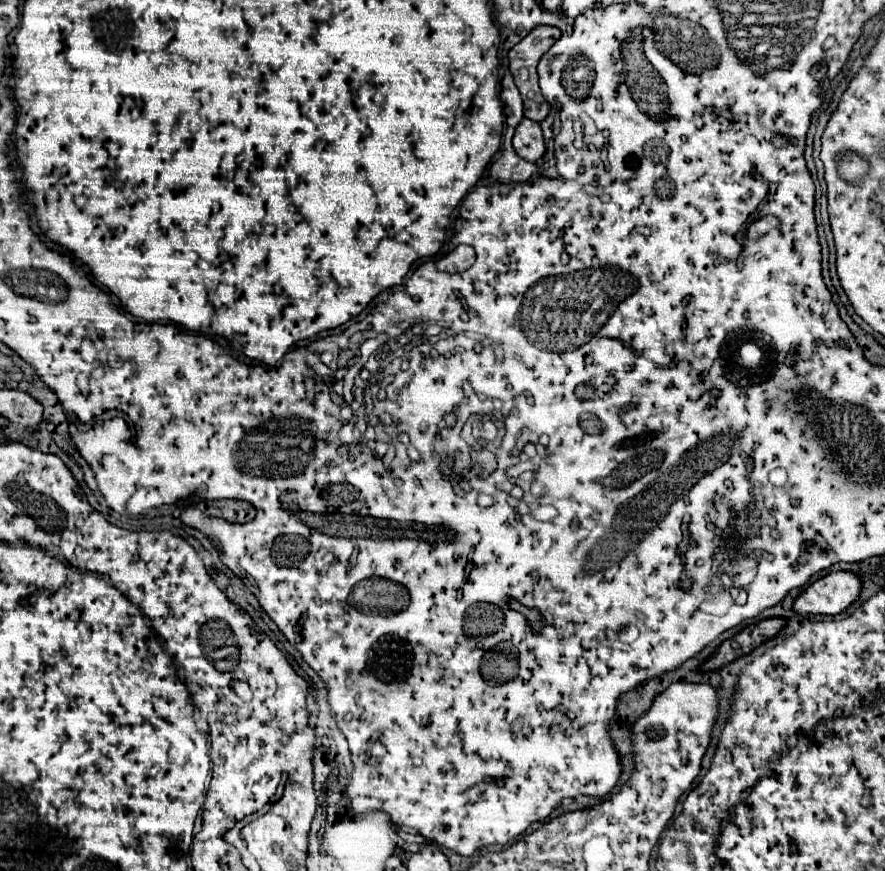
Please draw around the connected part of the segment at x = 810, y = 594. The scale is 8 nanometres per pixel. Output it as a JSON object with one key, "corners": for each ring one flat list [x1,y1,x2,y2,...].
{"corners":[[849,571,829,573,809,585,795,601,793,611,799,615,837,615,859,597,861,581]]}

